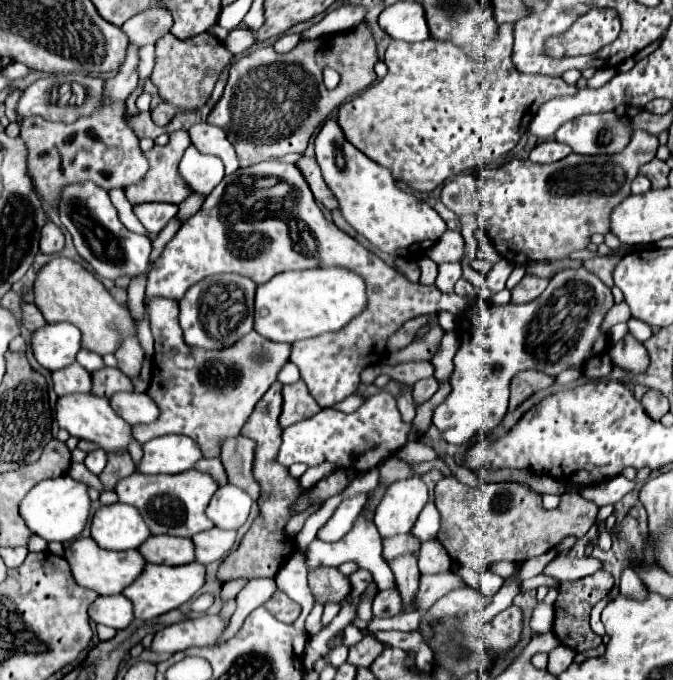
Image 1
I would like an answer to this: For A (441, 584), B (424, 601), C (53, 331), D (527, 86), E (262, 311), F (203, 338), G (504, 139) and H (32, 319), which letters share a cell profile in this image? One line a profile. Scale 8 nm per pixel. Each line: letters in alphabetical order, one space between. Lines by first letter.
A B
C
D G
E
F
H

